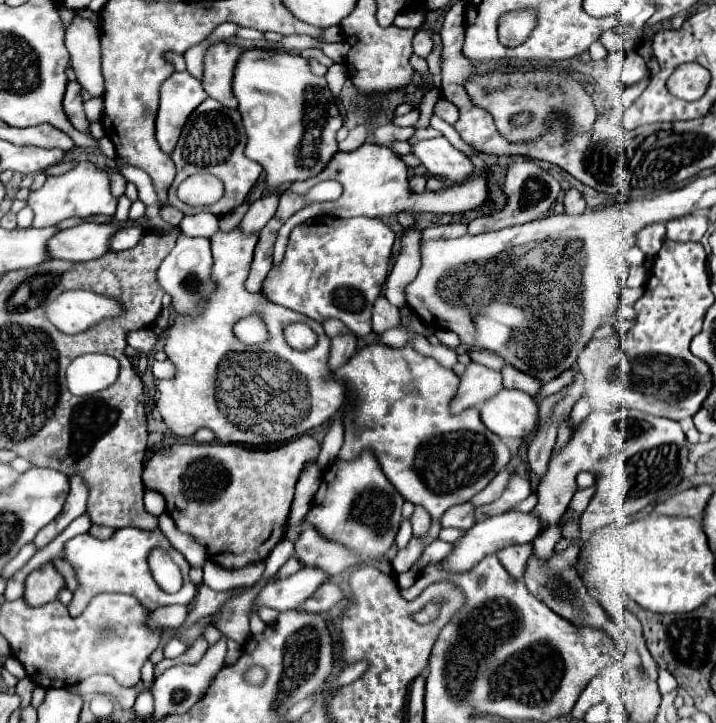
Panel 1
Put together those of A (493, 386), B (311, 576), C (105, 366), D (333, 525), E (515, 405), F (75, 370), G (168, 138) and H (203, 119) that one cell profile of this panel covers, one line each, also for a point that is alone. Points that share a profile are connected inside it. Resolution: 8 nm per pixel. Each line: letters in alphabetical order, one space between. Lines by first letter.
A
B
C F
D
E
G
H

